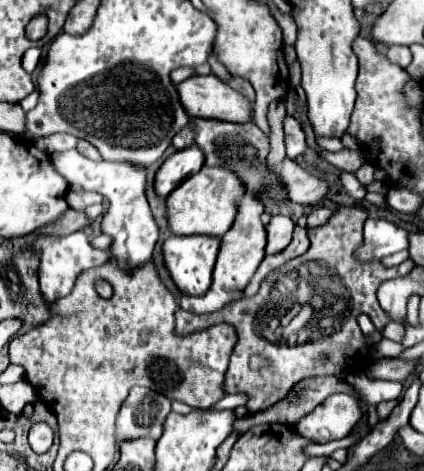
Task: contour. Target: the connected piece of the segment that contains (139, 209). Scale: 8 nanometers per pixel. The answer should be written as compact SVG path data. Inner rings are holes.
M77 150L53 152L51 162L55 170L69 182L77 184L83 190L99 192L109 200L109 210L101 220L101 232L111 238L111 258L117 262L119 268L125 272L133 272L139 266L151 260L153 246L157 242L157 224L153 220L149 202L145 198L145 168L137 168L133 164L119 164L119 162L93 162L81 156Z

